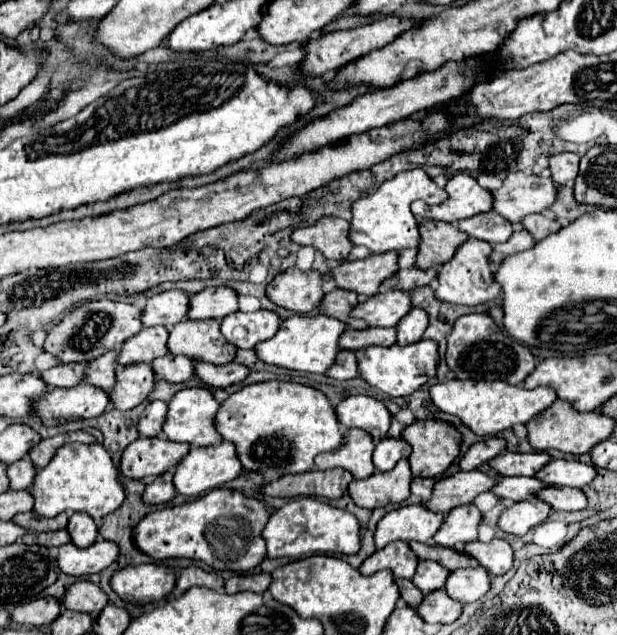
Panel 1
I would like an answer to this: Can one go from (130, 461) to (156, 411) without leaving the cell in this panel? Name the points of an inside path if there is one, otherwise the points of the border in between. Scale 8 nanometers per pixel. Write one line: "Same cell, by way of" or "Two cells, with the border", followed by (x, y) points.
Two cells, with the border (141, 436), (149, 438), (154, 438), (155, 436), (163, 436)

